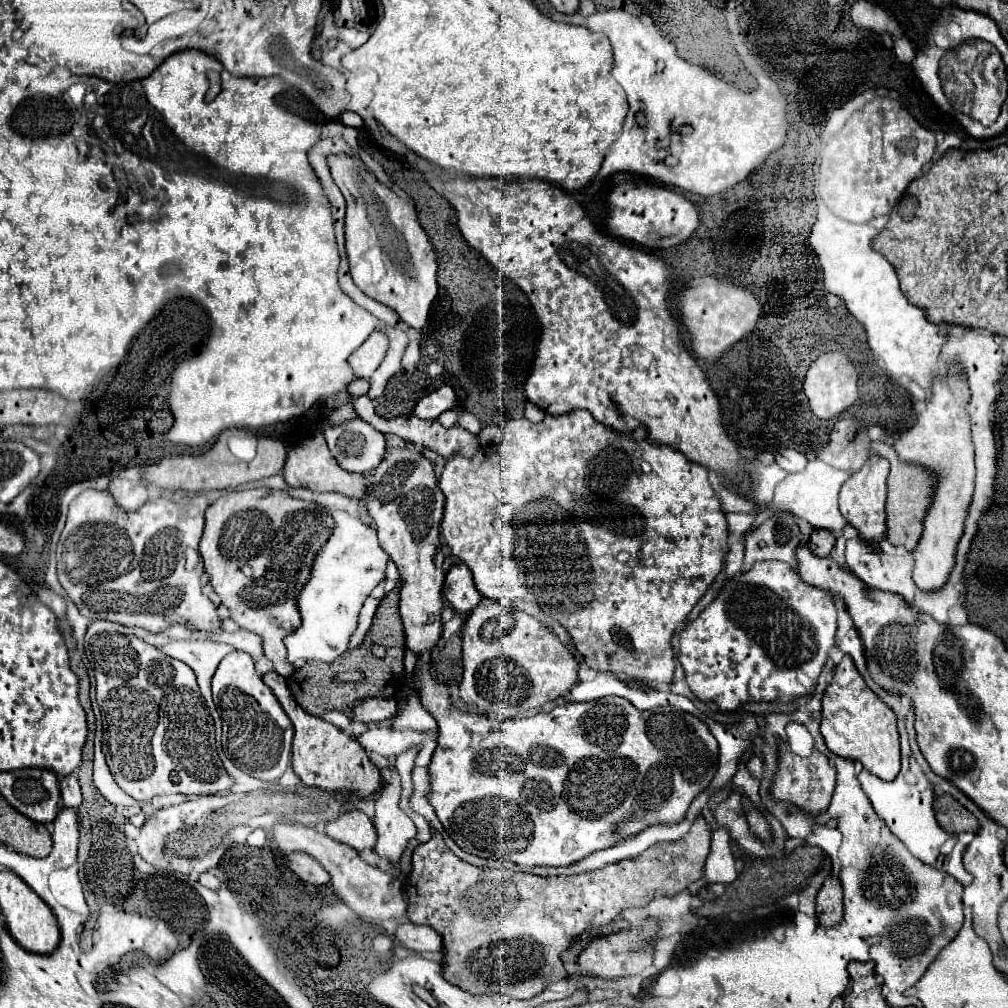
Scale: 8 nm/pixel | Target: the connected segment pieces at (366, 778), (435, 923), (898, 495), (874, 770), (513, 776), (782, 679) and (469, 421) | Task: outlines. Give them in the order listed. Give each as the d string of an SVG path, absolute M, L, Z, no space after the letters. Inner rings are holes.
M266 673L264 683L274 691L278 701L282 703L284 711L288 713L292 725L294 725L294 741L292 741L292 769L300 777L300 781L308 787L316 785L326 791L352 791L356 799L372 795L380 785L380 771L368 761L368 755L364 747L348 737L344 731L334 727L332 723L326 723L320 717L312 717L306 711L302 711L296 701L292 699L288 691L288 680L280 677L278 673Z
M432 831L432 839L420 843L412 855L412 873L406 883L410 899L406 917L412 923L428 925L442 935L442 975L452 985L470 995L504 993L512 999L532 999L550 983L568 975L560 955L586 931L586 927L606 927L624 909L646 907L656 897L656 891L660 891L660 895L670 895L670 883L656 881L656 845L636 859L608 865L600 871L574 877L538 877L512 869L490 869L464 863L448 851L442 835Z
M874 441L872 451L886 457L890 461L890 475L888 475L888 499L886 499L886 517L888 517L888 543L902 545L914 551L920 533L922 533L922 519L926 515L930 497L932 497L932 475L920 467L902 463L896 451L884 443Z
M844 655L834 669L834 679L822 699L822 737L828 749L844 759L860 761L872 775L892 781L900 771L900 741L896 715L864 683L850 655Z
M424 667L424 673L420 677L420 691L422 691L422 703L424 707L436 717L438 721L438 747L434 751L432 763L430 763L430 777L432 777L432 795L430 803L442 821L446 833L456 841L456 845L472 855L484 857L484 859L502 859L510 861L516 865L526 865L526 867L568 867L578 863L580 859L586 859L594 851L614 847L622 839L628 839L632 835L638 835L646 827L652 827L654 823L660 825L676 825L686 819L686 811L690 803L710 787L716 767L718 767L718 741L710 735L708 725L694 717L692 713L674 709L674 707L658 707L658 709L648 709L640 711L636 709L628 699L622 697L602 697L598 701L588 701L588 703L566 703L562 707L552 709L550 713L536 713L532 717L516 719L516 721L498 721L498 719L488 719L488 717L478 717L478 715L468 715L454 711L450 707L450 695L448 687L444 683L436 683L428 667Z
M760 561L754 565L754 571L750 573L744 573L744 585L740 581L736 583L726 583L720 593L716 595L716 599L692 621L686 621L686 627L678 629L678 633L674 635L674 649L676 649L676 655L678 655L678 661L682 663L684 667L684 673L686 673L686 683L690 687L690 691L704 703L716 703L718 709L726 715L738 711L744 703L752 703L752 701L770 701L770 703L790 703L794 701L796 697L802 697L806 693L810 693L816 685L816 679L828 659L828 651L836 645L836 631L838 631L838 623L836 623L836 607L832 603L832 595L826 593L826 591L820 591L818 587L808 587L796 569L788 567L786 563L780 563L780 561ZM786 611L792 613L792 617L784 615Z
M460 411L460 419L458 419L458 425L474 435L478 435L482 429L484 429L484 423L470 411Z

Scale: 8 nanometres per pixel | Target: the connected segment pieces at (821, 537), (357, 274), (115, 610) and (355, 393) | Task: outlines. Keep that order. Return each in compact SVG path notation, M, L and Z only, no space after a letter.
M814 529L810 539L808 539L808 549L818 555L818 557L828 557L832 547L834 547L834 535L832 531L824 531L824 529Z
M328 155L328 167L346 199L346 253L356 287L378 303L392 307L408 327L424 327L438 293L438 265L436 251L418 223L416 207L380 183L354 155Z
M88 489L78 495L68 511L68 521L62 531L56 559L58 579L80 613L92 621L106 619L126 627L142 627L158 633L170 625L184 625L194 631L218 631L222 621L216 605L202 593L202 557L198 551L204 533L204 503L200 499L182 497L174 501L170 495L160 495L144 503L136 511L120 511L108 489Z
M354 379L350 385L348 385L348 393L352 395L352 397L360 397L360 395L366 395L368 393L368 381L364 381L364 379Z

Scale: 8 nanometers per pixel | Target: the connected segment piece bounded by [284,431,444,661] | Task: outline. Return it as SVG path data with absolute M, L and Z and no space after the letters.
M322 433L310 435L304 443L290 449L286 465L284 465L284 479L290 487L308 487L312 491L330 491L340 493L344 497L362 499L366 503L368 515L374 519L378 527L378 539L382 549L390 555L390 559L396 563L400 575L402 575L402 591L400 591L400 615L406 631L406 647L412 649L416 655L424 655L424 659L430 659L430 651L436 647L436 641L442 633L440 613L442 613L442 559L444 553L440 553L440 521L444 513L444 493L440 491L438 477L434 475L434 465L430 459L424 459L422 447L416 445L404 445L404 447L386 447L382 463L374 469L374 473L356 475L350 471L344 471L336 459L332 459L332 453L322 437Z

